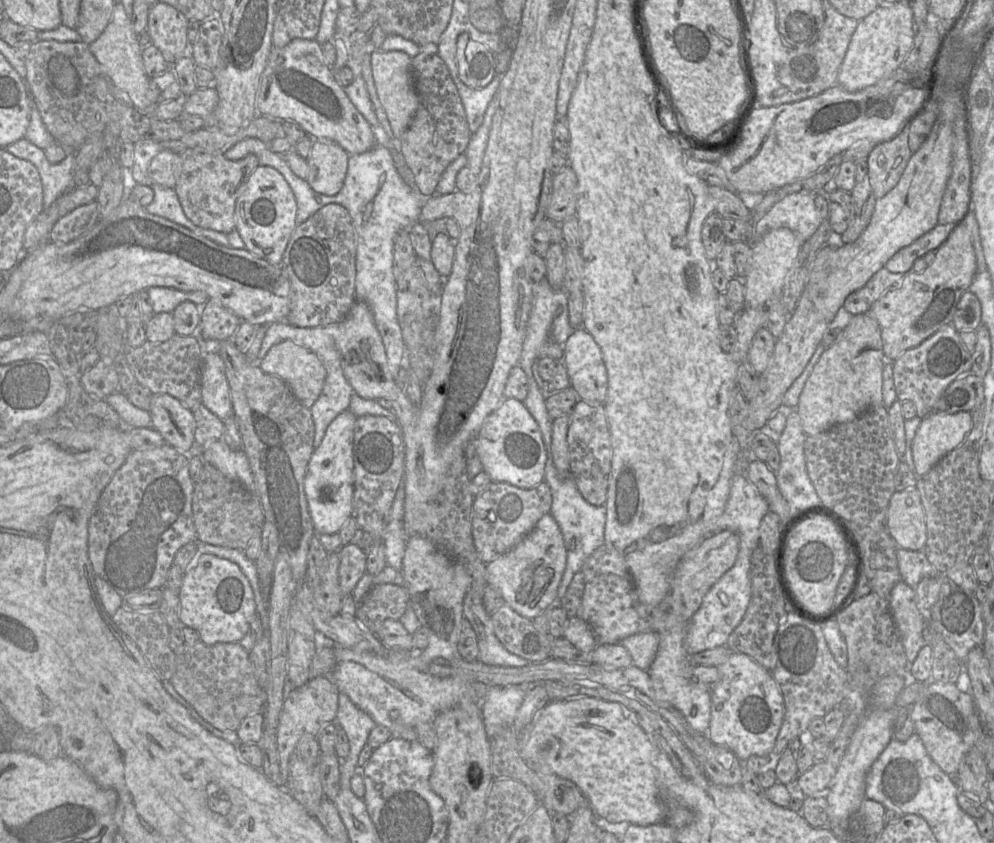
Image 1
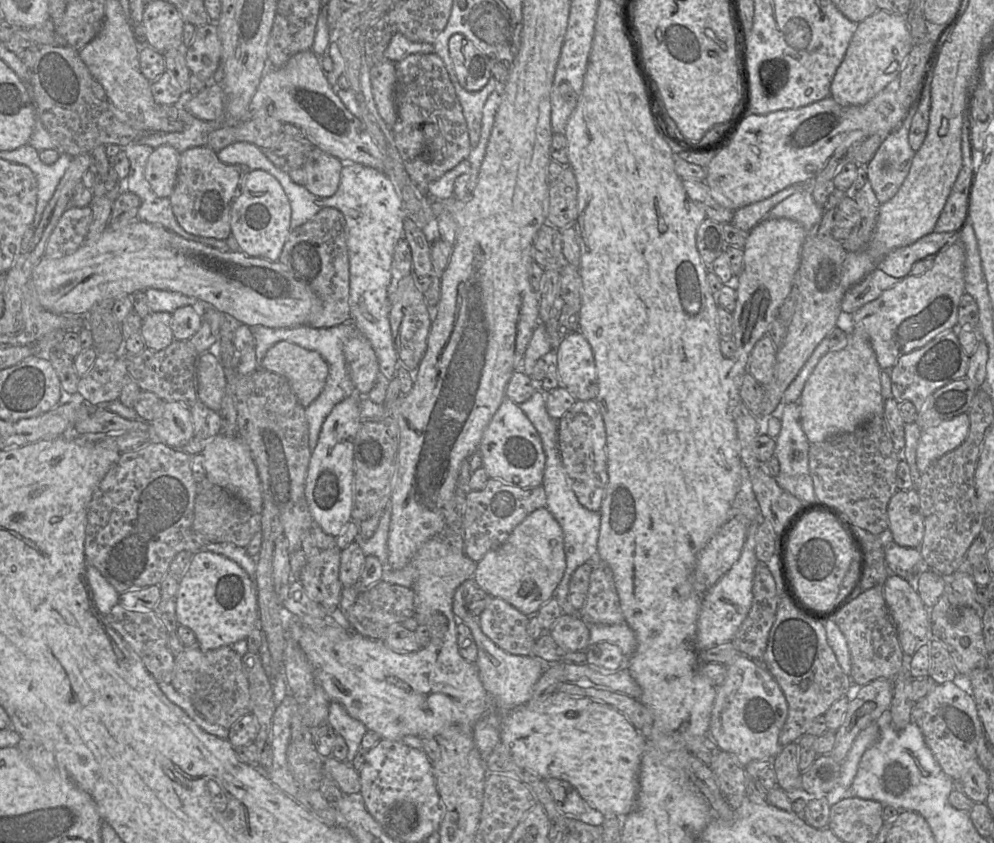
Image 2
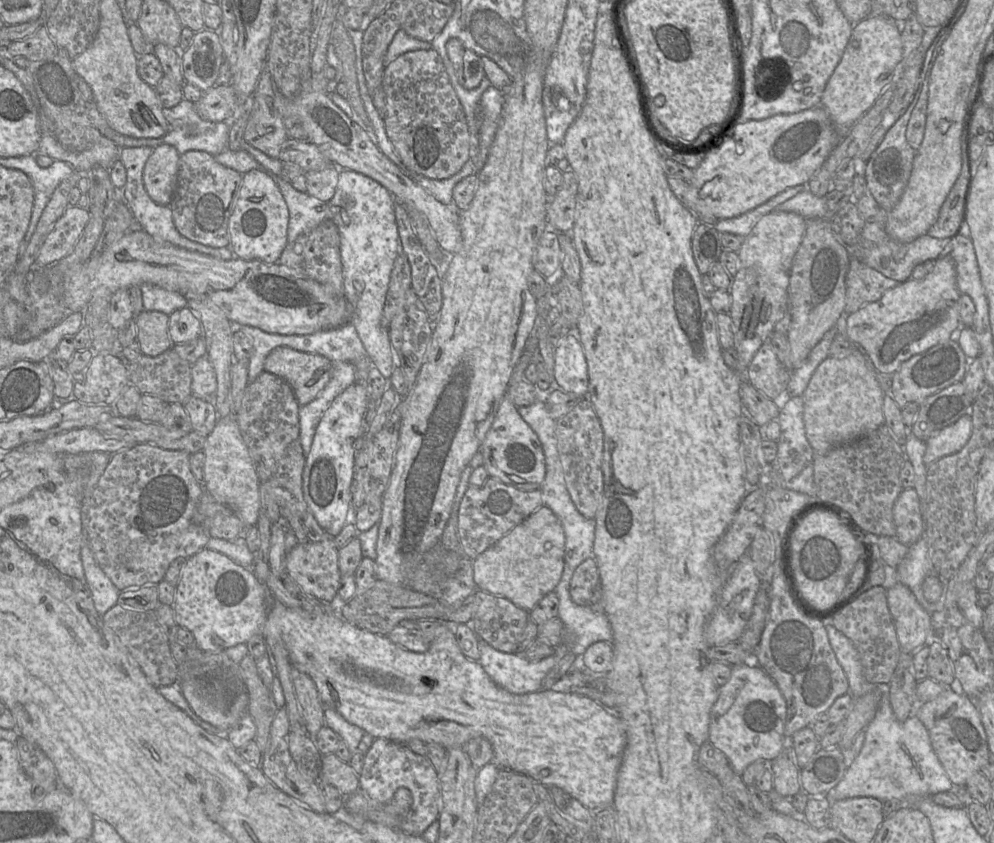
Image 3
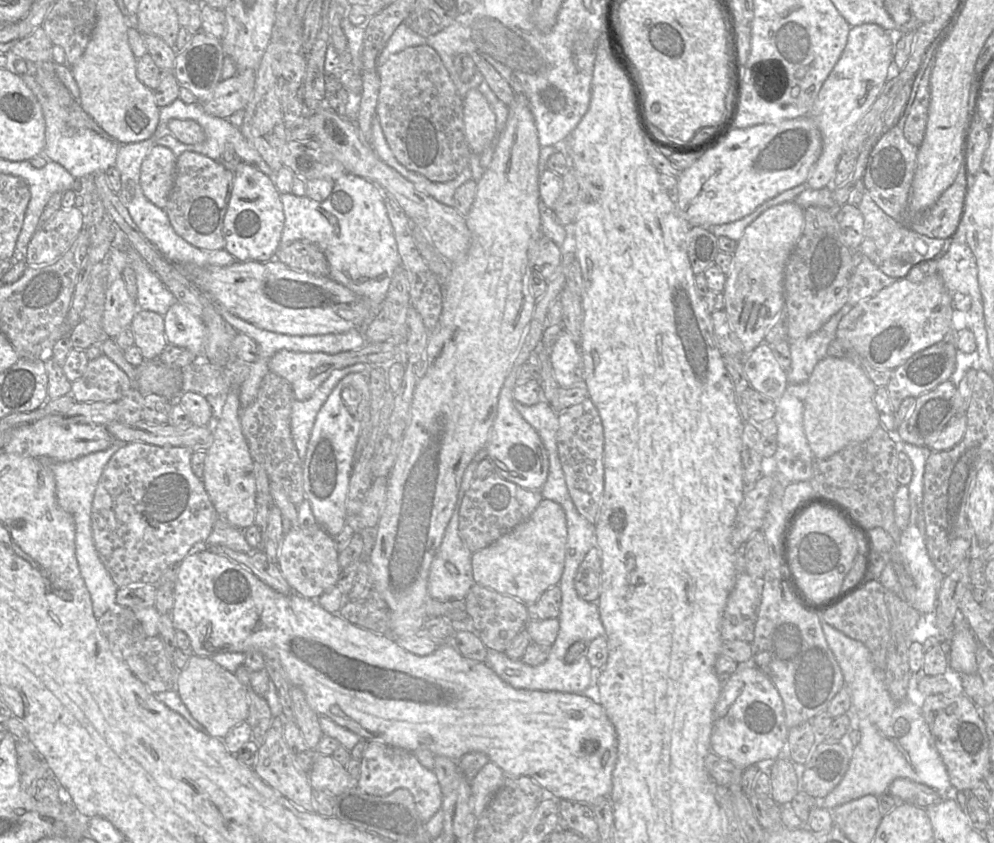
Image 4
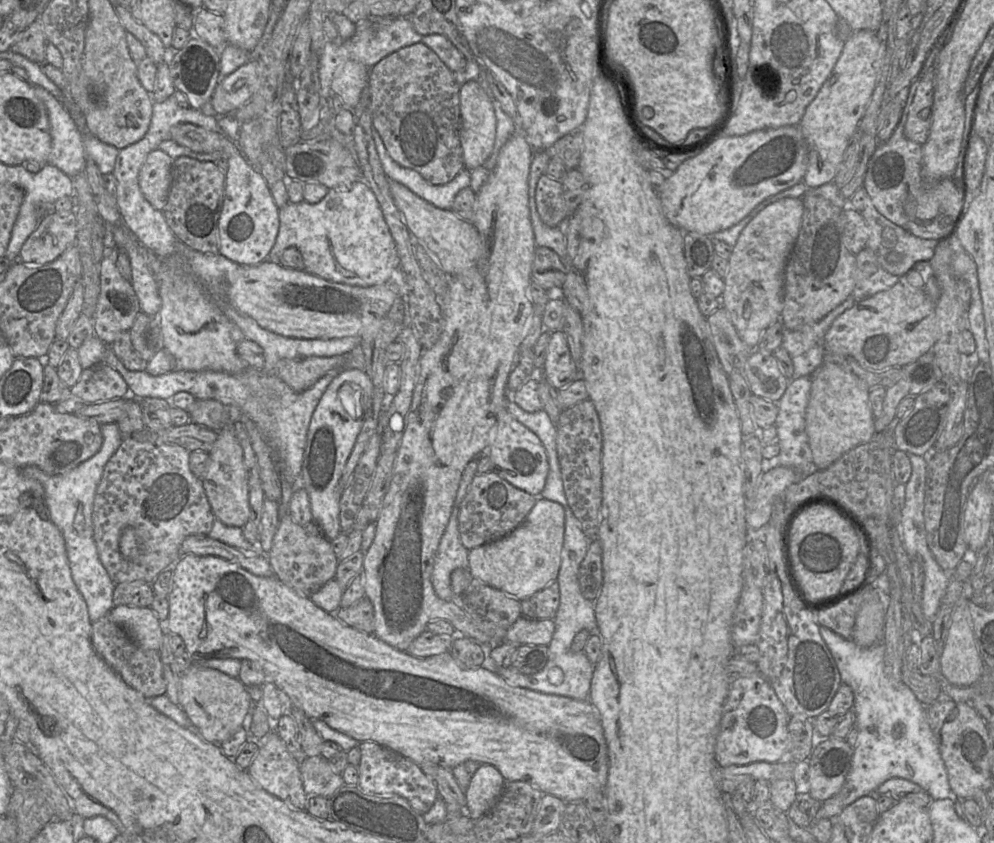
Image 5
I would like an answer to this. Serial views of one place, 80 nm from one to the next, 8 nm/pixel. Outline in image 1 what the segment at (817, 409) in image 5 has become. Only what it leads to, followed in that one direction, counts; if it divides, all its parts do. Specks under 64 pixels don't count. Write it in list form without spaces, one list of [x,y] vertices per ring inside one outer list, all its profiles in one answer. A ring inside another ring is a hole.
[[[867,312],[853,315],[840,339],[827,348],[801,392],[797,412],[806,435],[817,435],[836,424],[853,421],[870,408],[883,405],[883,366],[892,364],[883,352],[881,330]]]

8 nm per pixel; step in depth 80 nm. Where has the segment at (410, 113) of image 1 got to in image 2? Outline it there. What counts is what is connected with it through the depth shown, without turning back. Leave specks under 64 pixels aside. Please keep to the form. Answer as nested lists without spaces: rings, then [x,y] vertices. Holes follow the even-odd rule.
[[[383,59],[370,69],[372,93],[376,107],[387,126],[391,128],[397,121],[395,63],[391,60]]]

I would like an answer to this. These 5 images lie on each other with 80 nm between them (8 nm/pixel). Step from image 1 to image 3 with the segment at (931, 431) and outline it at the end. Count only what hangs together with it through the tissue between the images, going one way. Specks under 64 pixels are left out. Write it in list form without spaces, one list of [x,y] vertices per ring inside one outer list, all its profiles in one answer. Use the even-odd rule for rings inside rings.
[[[965,414],[955,423],[942,429],[937,435],[927,440],[923,462],[926,466],[938,459],[960,451],[971,435],[971,416]]]

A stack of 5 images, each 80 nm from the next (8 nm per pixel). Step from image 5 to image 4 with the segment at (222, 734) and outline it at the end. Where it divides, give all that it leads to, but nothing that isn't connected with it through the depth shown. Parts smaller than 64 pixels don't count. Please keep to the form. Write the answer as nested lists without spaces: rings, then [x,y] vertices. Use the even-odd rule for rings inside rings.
[[[192,654],[186,665],[178,671],[176,687],[179,697],[191,716],[202,725],[208,735],[223,739],[236,725],[248,716],[248,690],[236,677],[222,668],[212,657]]]

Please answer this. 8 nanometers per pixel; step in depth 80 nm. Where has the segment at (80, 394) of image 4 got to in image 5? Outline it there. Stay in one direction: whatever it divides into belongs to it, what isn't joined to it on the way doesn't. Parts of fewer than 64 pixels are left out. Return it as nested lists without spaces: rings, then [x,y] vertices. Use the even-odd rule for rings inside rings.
[[[99,363],[84,369],[77,383],[71,387],[72,397],[79,398],[85,403],[99,403],[127,397],[129,388],[123,377],[106,363]]]

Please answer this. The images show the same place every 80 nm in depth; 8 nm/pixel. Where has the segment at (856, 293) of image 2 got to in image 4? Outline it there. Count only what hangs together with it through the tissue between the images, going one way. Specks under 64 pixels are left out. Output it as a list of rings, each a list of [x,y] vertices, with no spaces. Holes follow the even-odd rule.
[[[854,251],[848,303],[855,306],[865,299],[874,297],[896,280],[885,275],[865,255],[859,251]]]

